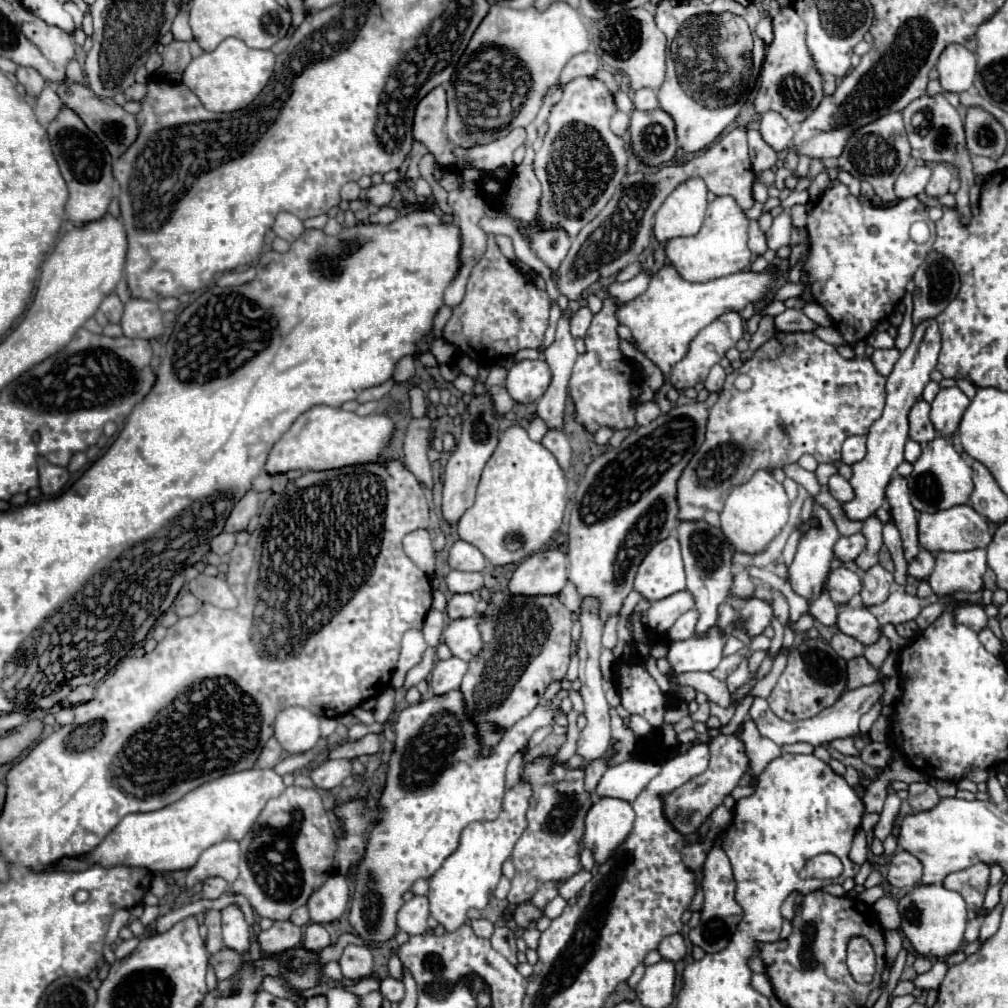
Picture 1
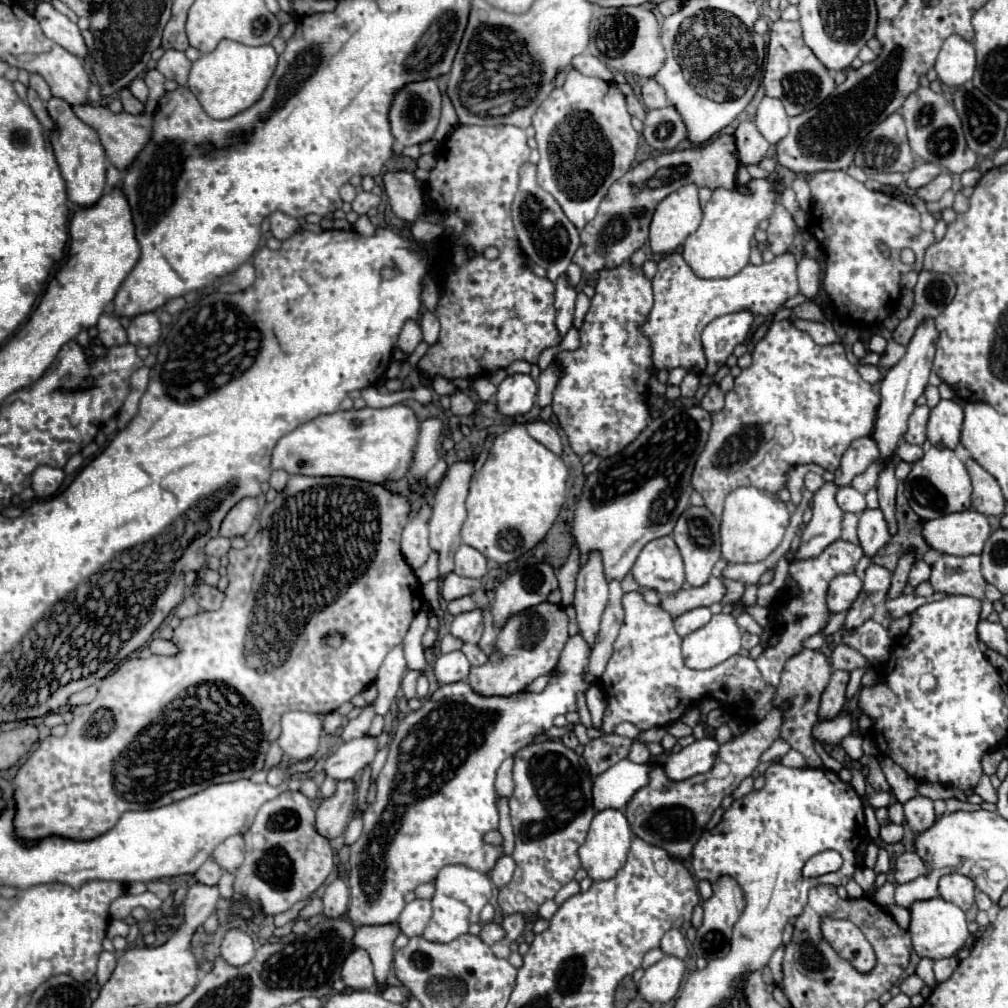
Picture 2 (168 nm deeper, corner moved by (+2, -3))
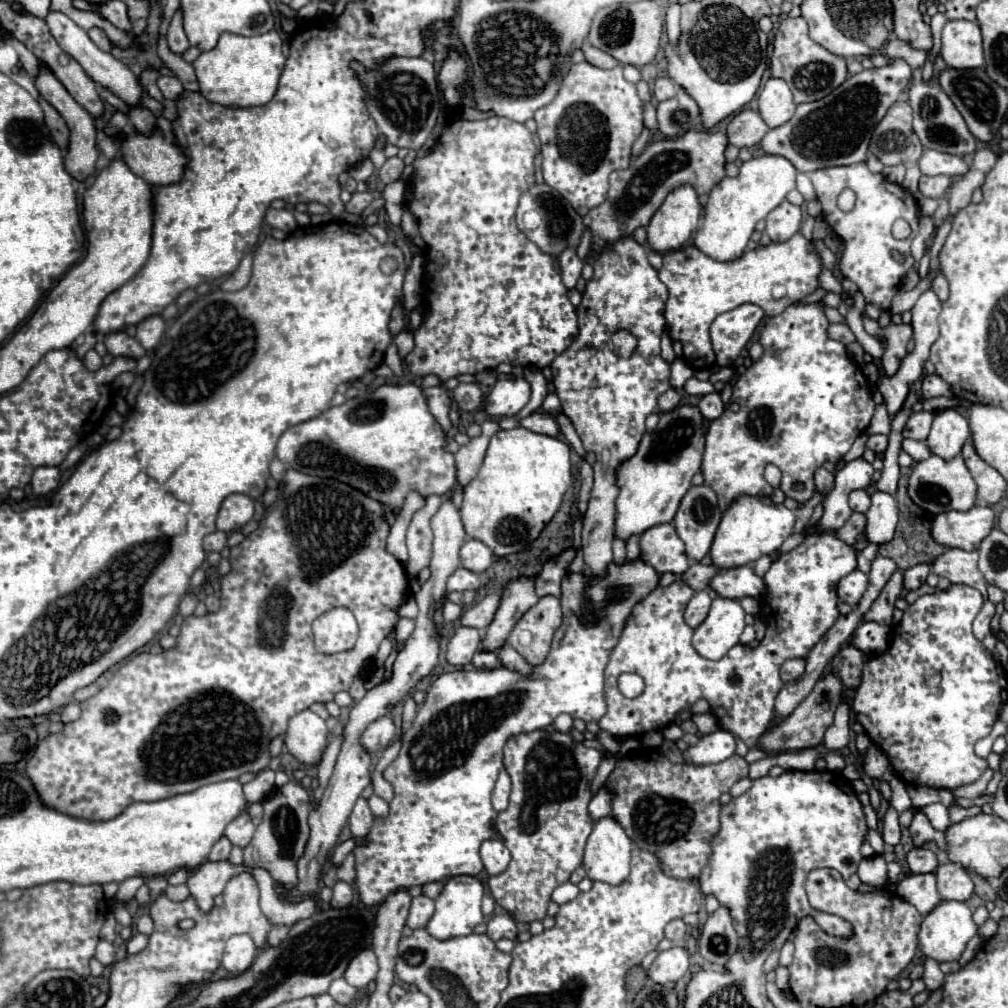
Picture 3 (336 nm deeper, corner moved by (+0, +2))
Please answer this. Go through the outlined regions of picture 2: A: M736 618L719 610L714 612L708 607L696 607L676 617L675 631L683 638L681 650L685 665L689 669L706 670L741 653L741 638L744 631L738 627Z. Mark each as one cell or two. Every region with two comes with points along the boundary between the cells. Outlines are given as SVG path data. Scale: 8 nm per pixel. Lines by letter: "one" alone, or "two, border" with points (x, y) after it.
A: two, border (714, 612), (707, 622), (683, 638)

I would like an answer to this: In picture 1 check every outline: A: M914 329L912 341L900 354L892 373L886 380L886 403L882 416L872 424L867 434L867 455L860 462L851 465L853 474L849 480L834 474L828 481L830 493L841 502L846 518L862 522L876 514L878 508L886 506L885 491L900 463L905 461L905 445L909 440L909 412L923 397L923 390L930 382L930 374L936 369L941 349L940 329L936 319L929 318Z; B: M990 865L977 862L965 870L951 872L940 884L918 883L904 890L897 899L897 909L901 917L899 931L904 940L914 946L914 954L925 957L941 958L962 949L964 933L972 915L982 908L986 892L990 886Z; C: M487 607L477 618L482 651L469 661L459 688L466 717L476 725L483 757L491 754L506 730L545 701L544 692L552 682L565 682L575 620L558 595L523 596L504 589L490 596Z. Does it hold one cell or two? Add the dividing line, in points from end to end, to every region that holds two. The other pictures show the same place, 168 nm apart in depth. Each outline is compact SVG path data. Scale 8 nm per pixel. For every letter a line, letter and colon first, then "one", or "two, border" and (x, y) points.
A: two, border (849, 480), (853, 496), (848, 501), (841, 503)
B: two, border (942, 885), (953, 889), (961, 896), (970, 914)
C: one

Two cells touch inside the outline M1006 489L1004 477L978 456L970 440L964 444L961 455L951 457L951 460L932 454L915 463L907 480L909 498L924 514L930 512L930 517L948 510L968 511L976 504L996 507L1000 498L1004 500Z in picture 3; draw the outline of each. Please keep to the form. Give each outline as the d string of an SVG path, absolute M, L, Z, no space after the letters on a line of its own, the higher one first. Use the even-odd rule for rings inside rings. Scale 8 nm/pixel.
M971 441L964 444L961 456L966 461L968 470L972 473L974 483L977 485L978 504L996 507L998 500L1004 500L1006 492L1006 480L995 468L984 462L975 450Z
M932 454L926 460L915 463L907 480L907 494L924 514L930 512L928 514L930 517L941 514L941 512L948 512L948 510L968 511L978 504L977 485L961 455L945 460Z

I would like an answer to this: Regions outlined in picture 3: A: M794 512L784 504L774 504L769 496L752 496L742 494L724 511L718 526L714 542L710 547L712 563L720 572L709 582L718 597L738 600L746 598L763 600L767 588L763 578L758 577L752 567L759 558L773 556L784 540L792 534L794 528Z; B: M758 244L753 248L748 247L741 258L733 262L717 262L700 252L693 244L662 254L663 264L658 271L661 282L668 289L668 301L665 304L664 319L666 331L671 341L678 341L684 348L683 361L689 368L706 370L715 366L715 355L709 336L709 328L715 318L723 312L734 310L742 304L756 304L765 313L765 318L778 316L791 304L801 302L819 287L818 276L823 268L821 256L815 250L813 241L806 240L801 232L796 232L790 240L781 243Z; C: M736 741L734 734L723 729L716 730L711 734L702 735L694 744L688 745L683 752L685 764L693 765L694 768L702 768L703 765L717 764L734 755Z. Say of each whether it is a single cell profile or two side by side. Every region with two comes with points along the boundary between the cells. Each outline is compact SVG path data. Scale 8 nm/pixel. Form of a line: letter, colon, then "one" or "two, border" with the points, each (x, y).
A: two, border (751, 565), (745, 564), (720, 569)
B: one
C: one

